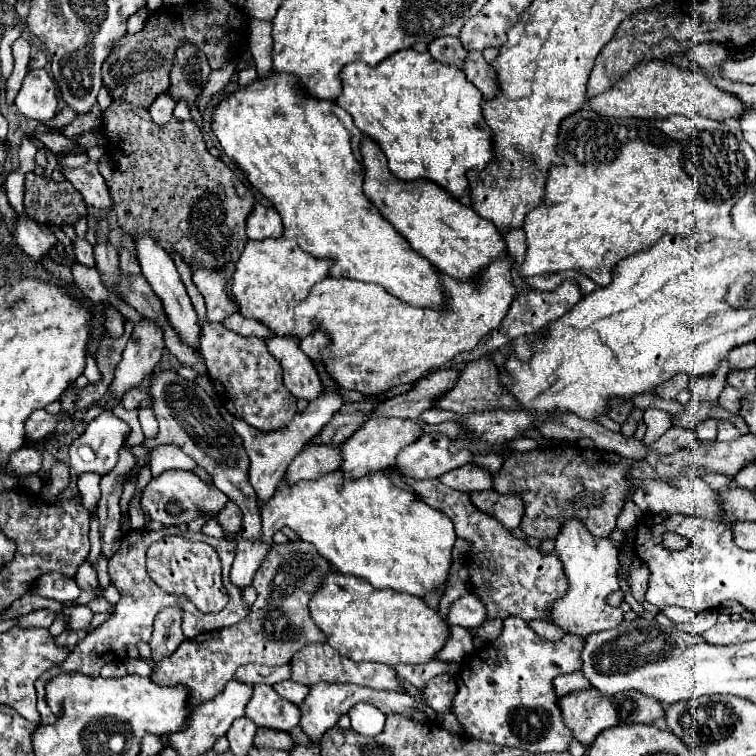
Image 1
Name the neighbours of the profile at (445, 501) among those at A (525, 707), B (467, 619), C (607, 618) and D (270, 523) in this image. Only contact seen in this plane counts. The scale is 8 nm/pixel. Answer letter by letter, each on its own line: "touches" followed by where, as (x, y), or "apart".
A: touches (516, 616)
B: touches (482, 603)
C: touches (566, 579)
D: touches (437, 509)

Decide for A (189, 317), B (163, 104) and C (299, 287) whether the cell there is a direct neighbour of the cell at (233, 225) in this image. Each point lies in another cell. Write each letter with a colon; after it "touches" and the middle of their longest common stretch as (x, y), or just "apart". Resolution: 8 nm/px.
A: touches (154, 239)
B: touches (156, 123)
C: touches (242, 251)

